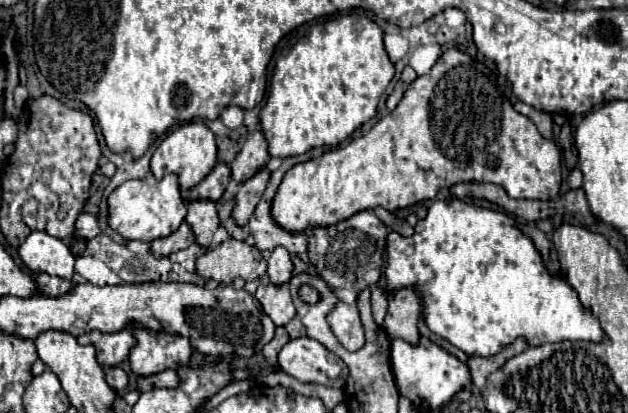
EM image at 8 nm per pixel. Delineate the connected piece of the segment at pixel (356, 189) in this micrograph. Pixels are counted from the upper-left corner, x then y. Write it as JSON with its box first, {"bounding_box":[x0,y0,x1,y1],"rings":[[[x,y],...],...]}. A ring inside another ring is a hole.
{"bounding_box":[273,48,561,232],"rings":[[[449,48],[429,74],[419,76],[407,86],[399,106],[381,118],[369,134],[351,140],[343,148],[329,150],[305,164],[293,166],[285,174],[277,198],[273,200],[273,218],[277,218],[285,230],[293,232],[317,224],[331,226],[377,206],[397,212],[425,200],[435,200],[441,188],[461,182],[499,184],[511,198],[553,200],[561,190],[561,152],[553,140],[543,138],[537,126],[513,108],[495,72],[477,58]]]}

